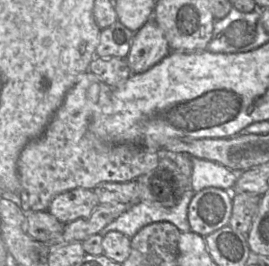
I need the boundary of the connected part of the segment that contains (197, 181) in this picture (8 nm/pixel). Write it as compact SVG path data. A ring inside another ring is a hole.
M191 158L191 184L194 192L208 187L232 190L241 173L234 173L221 164L213 161Z

